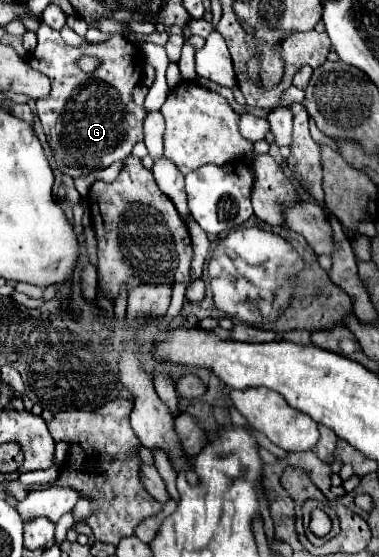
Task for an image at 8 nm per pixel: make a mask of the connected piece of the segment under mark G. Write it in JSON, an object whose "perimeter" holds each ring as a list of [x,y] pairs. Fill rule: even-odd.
{"perimeter":[[[41,23],[37,39],[37,49],[27,63],[51,79],[49,95],[37,99],[37,115],[43,123],[57,169],[77,179],[129,157],[133,145],[143,141],[143,121],[147,117],[147,111],[137,107],[131,97],[143,75],[141,51],[123,35],[115,35],[105,43],[73,49],[63,41],[59,31],[45,23]],[[87,55],[99,61],[93,73],[85,73],[77,65]]]}

